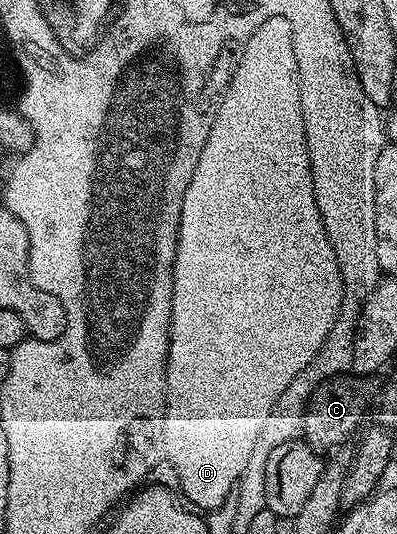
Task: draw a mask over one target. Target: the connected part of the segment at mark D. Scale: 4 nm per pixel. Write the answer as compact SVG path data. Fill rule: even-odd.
M272 16L254 27L251 38L247 38L243 54L237 58L237 69L233 71L229 88L215 114L215 122L211 122L211 134L207 134L207 142L203 142L195 174L191 174L191 186L187 186L187 194L183 194L183 206L177 227L169 323L169 357L165 360L164 459L168 467L175 470L179 492L194 504L189 503L194 509L220 510L223 502L234 495L235 485L240 481L243 470L247 470L247 462L251 462L251 450L255 450L255 442L259 442L259 434L263 434L263 426L267 426L267 418L271 418L271 410L275 410L275 402L279 402L283 390L287 390L287 386L295 382L297 375L307 370L315 354L319 354L319 346L327 342L327 334L331 334L331 326L337 321L344 297L345 287L339 262L327 238L319 206L315 202L307 134L303 126L299 62L295 62L291 26L286 16Z

